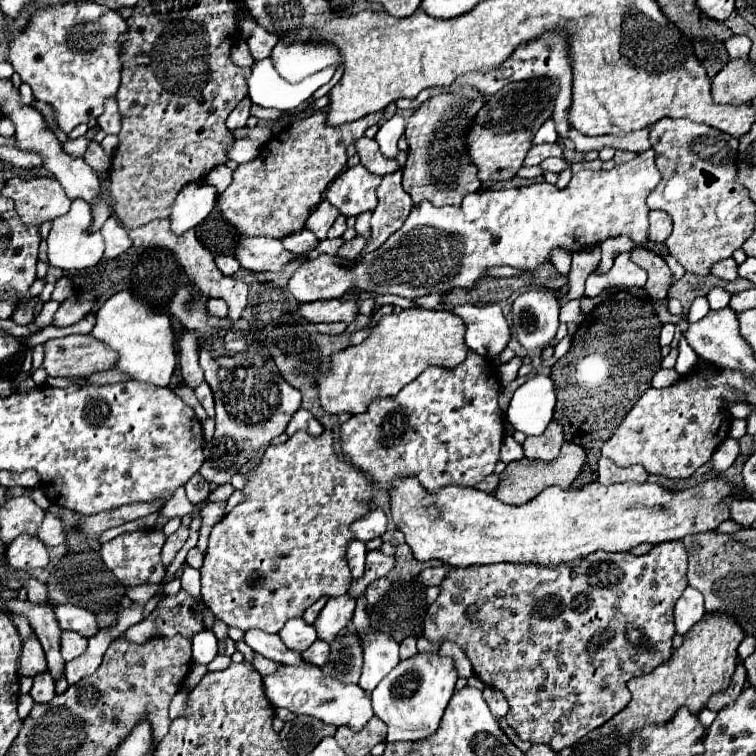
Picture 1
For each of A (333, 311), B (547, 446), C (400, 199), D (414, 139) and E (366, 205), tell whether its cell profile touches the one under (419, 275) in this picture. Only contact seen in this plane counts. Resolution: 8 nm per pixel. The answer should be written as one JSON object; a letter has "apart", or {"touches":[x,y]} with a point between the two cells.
{"A":{"touches":[319,300]},"B":"apart","C":{"touches":[392,232]},"D":{"touches":[446,204]},"E":"apart"}

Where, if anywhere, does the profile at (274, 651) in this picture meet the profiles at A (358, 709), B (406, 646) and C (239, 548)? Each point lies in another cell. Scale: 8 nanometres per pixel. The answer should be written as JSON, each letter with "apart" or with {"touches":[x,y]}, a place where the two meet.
{"A":{"touches":[293,665]},"B":"apart","C":{"touches":[261,630]}}

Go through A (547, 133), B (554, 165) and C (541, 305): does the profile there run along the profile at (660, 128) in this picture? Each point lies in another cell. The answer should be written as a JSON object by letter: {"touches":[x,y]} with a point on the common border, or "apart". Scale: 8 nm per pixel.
{"A":"apart","B":"apart","C":"apart"}

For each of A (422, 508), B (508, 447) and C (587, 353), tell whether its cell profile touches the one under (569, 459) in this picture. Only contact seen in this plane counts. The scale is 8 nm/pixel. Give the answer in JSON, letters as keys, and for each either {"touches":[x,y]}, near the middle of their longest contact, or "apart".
{"A":{"touches":[529,499]},"B":{"touches":[514,460]},"C":{"touches":[582,447]}}

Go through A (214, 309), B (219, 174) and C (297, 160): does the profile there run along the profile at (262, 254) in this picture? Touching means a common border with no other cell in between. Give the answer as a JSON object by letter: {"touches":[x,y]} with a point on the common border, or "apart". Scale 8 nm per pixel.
{"A":"apart","B":"apart","C":{"touches":[261,236]}}

